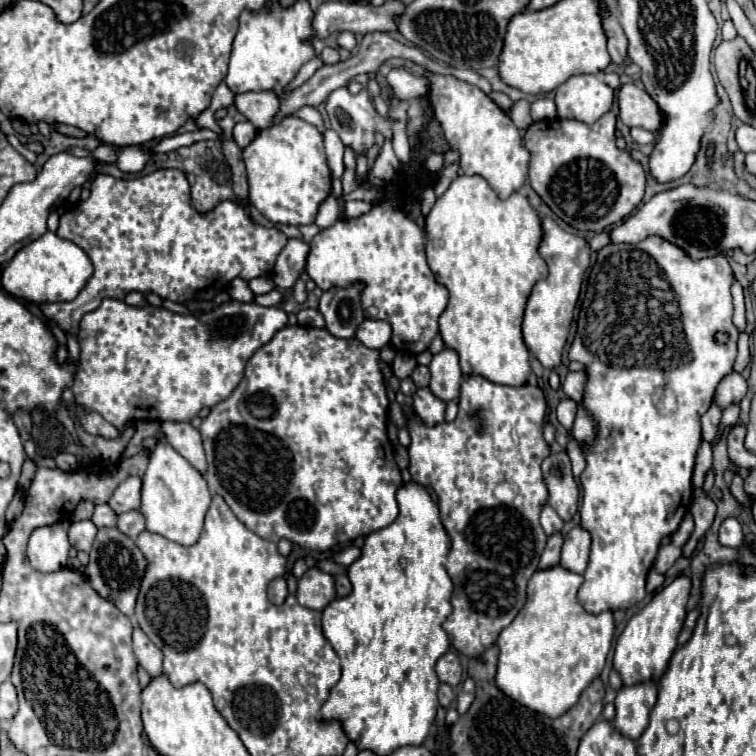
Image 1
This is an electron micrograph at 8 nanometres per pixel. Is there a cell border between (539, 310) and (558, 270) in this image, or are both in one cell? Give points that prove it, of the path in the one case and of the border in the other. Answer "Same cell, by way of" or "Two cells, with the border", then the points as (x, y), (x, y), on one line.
Same cell, by way of (559, 290)

